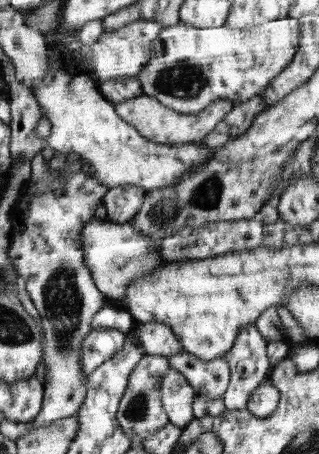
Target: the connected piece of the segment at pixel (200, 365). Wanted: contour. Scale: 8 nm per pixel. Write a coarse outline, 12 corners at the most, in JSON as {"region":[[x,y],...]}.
{"region":[[171,355],[198,396],[218,399],[229,386],[225,358]]}

